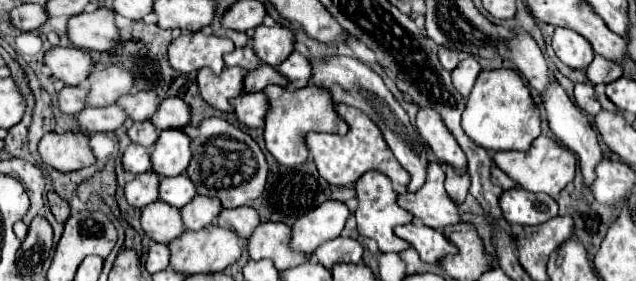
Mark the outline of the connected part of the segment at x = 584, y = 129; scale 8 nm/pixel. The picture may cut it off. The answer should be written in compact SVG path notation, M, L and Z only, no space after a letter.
M554 83L548 87L548 91L542 95L544 99L544 107L546 107L546 121L548 121L548 127L550 131L556 135L556 139L568 147L572 153L578 155L578 161L580 161L580 171L582 171L582 185L584 187L592 187L594 179L596 179L596 165L604 159L602 155L602 149L600 149L600 141L598 141L598 135L588 119L588 115L578 109L570 99L568 95L564 93L564 89L560 87L560 83Z

